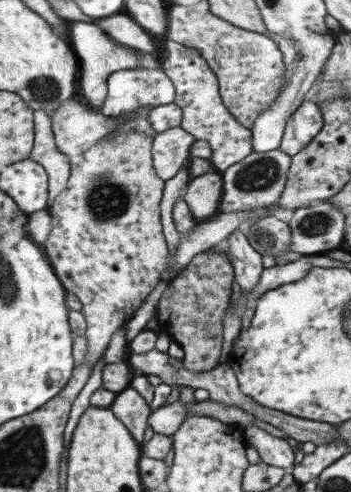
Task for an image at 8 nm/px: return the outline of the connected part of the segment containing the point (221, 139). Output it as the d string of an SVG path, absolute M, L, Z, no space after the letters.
M167 39L165 45L163 51L160 52L162 69L174 82L177 89L175 102L184 110L184 121L181 127L188 133L193 133L197 140L210 142L213 149L213 156L210 160L216 170L223 173L230 165L244 160L253 152L250 130L242 127L228 113L217 73L214 73L201 51L174 40Z

